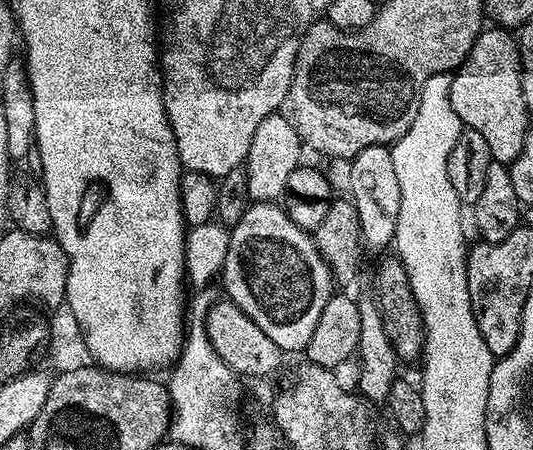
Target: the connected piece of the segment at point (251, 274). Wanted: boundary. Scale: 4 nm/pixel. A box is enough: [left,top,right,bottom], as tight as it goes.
[223,201,334,353]

